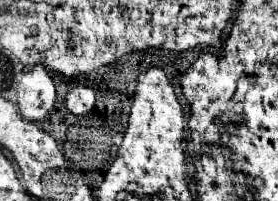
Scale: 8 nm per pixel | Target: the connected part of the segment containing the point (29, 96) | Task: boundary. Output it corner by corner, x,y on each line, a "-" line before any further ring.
35,65
23,75
19,87
19,111
25,119
39,121
55,105
55,81
43,65

